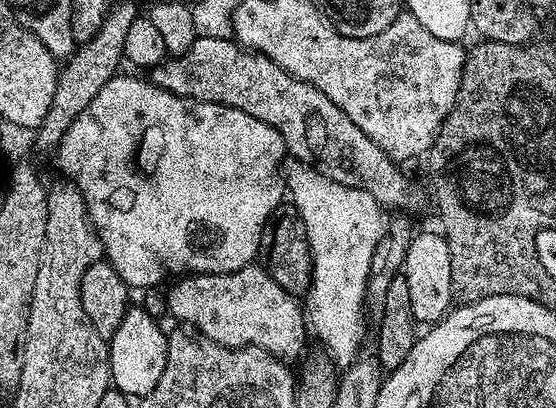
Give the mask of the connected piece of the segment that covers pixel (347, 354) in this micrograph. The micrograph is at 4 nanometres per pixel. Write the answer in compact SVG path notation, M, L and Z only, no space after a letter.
M287 157L280 173L289 201L294 203L304 220L314 261L310 289L304 298L309 329L313 333L315 330L319 340L326 344L325 349L336 367L348 367L363 349L362 333L368 319L366 285L376 244L384 233L383 207L372 200L368 192L348 188L299 158Z

